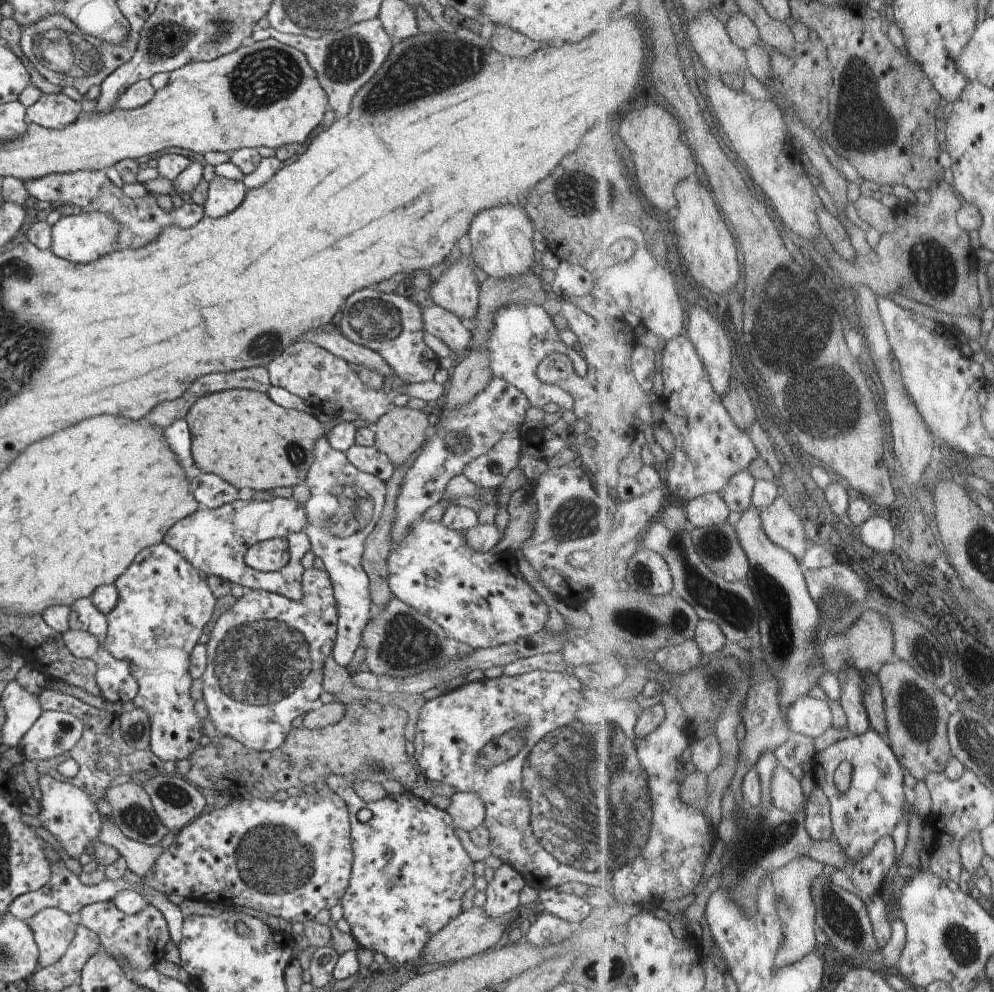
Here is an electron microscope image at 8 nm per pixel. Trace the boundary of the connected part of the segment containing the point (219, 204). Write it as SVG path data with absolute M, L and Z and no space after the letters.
M216 175L209 182L208 198L203 204L204 216L221 217L232 212L247 194L242 181L235 181Z

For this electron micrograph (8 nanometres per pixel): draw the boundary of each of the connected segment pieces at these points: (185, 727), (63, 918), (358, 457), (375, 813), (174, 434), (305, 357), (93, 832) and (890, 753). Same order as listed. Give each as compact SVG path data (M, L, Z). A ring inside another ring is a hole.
M162 542L141 550L132 564L114 582L118 600L112 612L107 614L107 635L103 648L116 660L128 662L133 679L138 683L139 691L133 699L137 708L144 709L150 721L150 750L160 760L172 760L177 763L184 758L190 759L200 746L200 718L194 711L195 701L190 697L192 684L190 676L190 655L202 636L202 628L210 622L216 598L207 581L200 578L195 569L177 550Z
M56 907L42 909L27 923L33 930L42 967L52 966L64 956L77 931L74 915Z
M354 443L344 453L346 458L358 469L386 482L394 474L394 466L387 454L376 447L365 447Z
M330 774L327 784L340 795L349 810L353 863L348 888L340 904L351 935L360 947L384 954L388 968L400 970L415 967L419 972L422 968L417 967L417 963L428 941L462 912L462 896L476 879L475 862L455 834L451 816L430 802L407 791L366 803L352 789L352 782L348 778ZM362 808L372 812L372 817L365 823L356 817Z
M185 418L175 420L164 430L163 435L169 449L173 450L173 453L177 456L177 461L180 461L188 480L198 476L202 471L195 465L191 453L191 434L187 420Z
M298 340L286 347L285 352L279 354L266 367L272 386L289 390L312 405L322 406L330 402L333 408L340 409L340 412L342 410L356 411L360 414L359 418L373 424L392 408L392 400L398 394L408 394L410 398L422 398L430 405L441 402L444 397L444 387L434 380L410 383L404 389L393 387L389 394L383 392L382 388L368 388L361 381L354 366L316 343L306 342L306 340Z
M42 775L38 780L38 788L42 792L40 813L37 815L39 823L52 834L56 842L60 842L70 858L78 860L89 842L99 836L101 807L94 803L89 793L86 794L82 787L73 785L70 780L61 781L50 775Z
M871 729L824 751L818 750L812 764L818 782L831 798L837 836L851 859L859 863L872 854L883 838L896 832L910 811L912 794L906 786L906 770L899 753L887 736ZM846 760L854 765L854 775L850 790L842 792L836 786L834 771L836 766L844 764Z

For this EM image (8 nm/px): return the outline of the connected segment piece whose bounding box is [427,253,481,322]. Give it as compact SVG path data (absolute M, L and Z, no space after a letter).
M462 253L460 260L452 268L448 268L446 273L434 279L432 288L427 291L430 293L430 298L432 298L434 304L442 307L444 310L450 311L464 322L472 319L480 312L481 305L479 302L480 284L477 284L476 274L474 273L476 268L471 254Z

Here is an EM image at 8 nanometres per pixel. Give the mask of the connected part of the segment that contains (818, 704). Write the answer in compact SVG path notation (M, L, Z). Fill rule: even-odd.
M812 696L800 697L798 702L789 708L786 717L796 734L819 737L834 724L834 709L828 701Z

